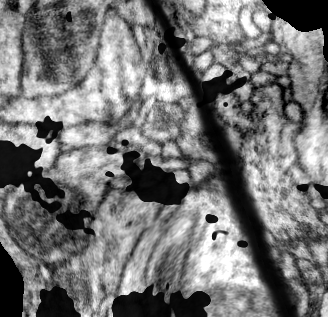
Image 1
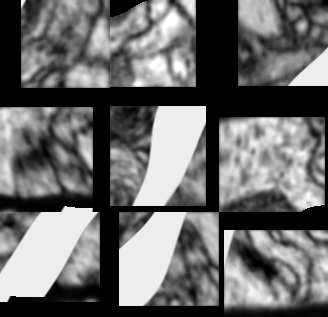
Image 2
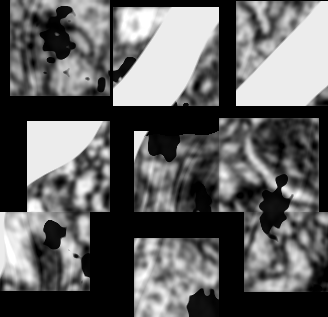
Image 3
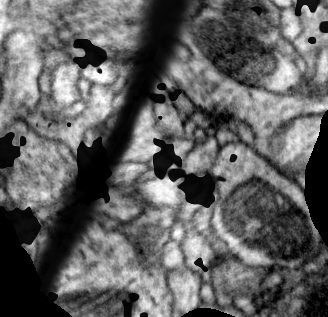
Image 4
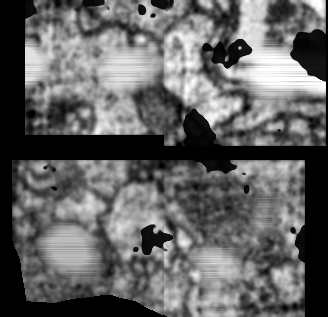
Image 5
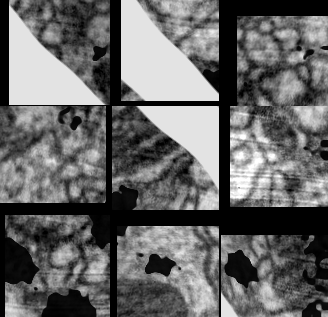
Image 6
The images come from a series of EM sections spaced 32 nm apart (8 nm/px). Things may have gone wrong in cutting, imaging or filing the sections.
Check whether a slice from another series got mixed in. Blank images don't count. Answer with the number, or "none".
5

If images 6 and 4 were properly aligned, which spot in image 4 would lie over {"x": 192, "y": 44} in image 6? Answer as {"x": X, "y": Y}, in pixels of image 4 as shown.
{"x": 255, "y": 164}

